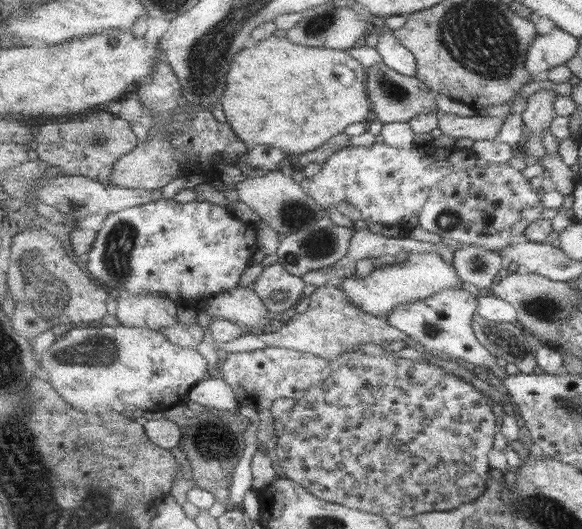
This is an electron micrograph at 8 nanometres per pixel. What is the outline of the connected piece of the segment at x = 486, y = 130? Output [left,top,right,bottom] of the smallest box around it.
[439,114,505,140]

